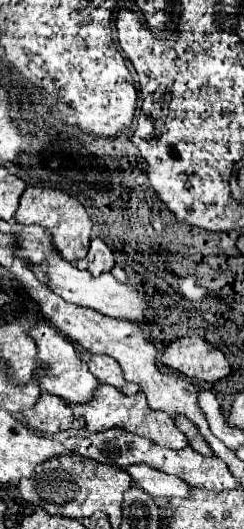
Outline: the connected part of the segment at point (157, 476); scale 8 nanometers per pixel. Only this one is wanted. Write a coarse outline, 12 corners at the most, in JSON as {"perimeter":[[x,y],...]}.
{"perimeter":[[148,465],[128,471],[136,485],[152,497],[190,497],[180,477]]}

